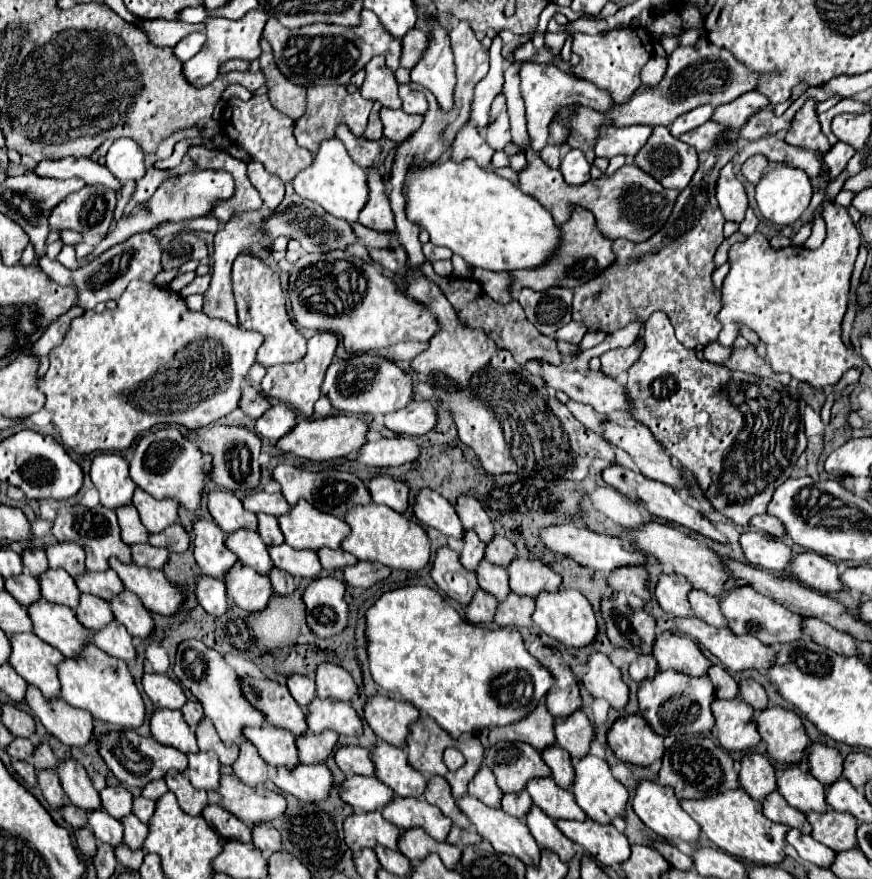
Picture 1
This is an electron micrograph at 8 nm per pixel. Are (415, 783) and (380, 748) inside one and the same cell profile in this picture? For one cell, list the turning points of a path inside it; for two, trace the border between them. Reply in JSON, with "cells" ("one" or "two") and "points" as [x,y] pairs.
{"cells":"one","points":[[398,765]]}

